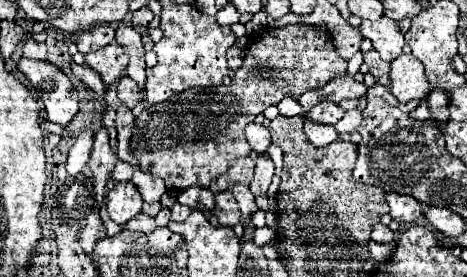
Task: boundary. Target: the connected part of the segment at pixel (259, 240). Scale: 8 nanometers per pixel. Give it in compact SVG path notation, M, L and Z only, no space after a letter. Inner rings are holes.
M267 226L262 228L256 228L254 237L253 237L253 242L257 246L262 247L272 240L274 234L275 234L275 230L272 230Z

